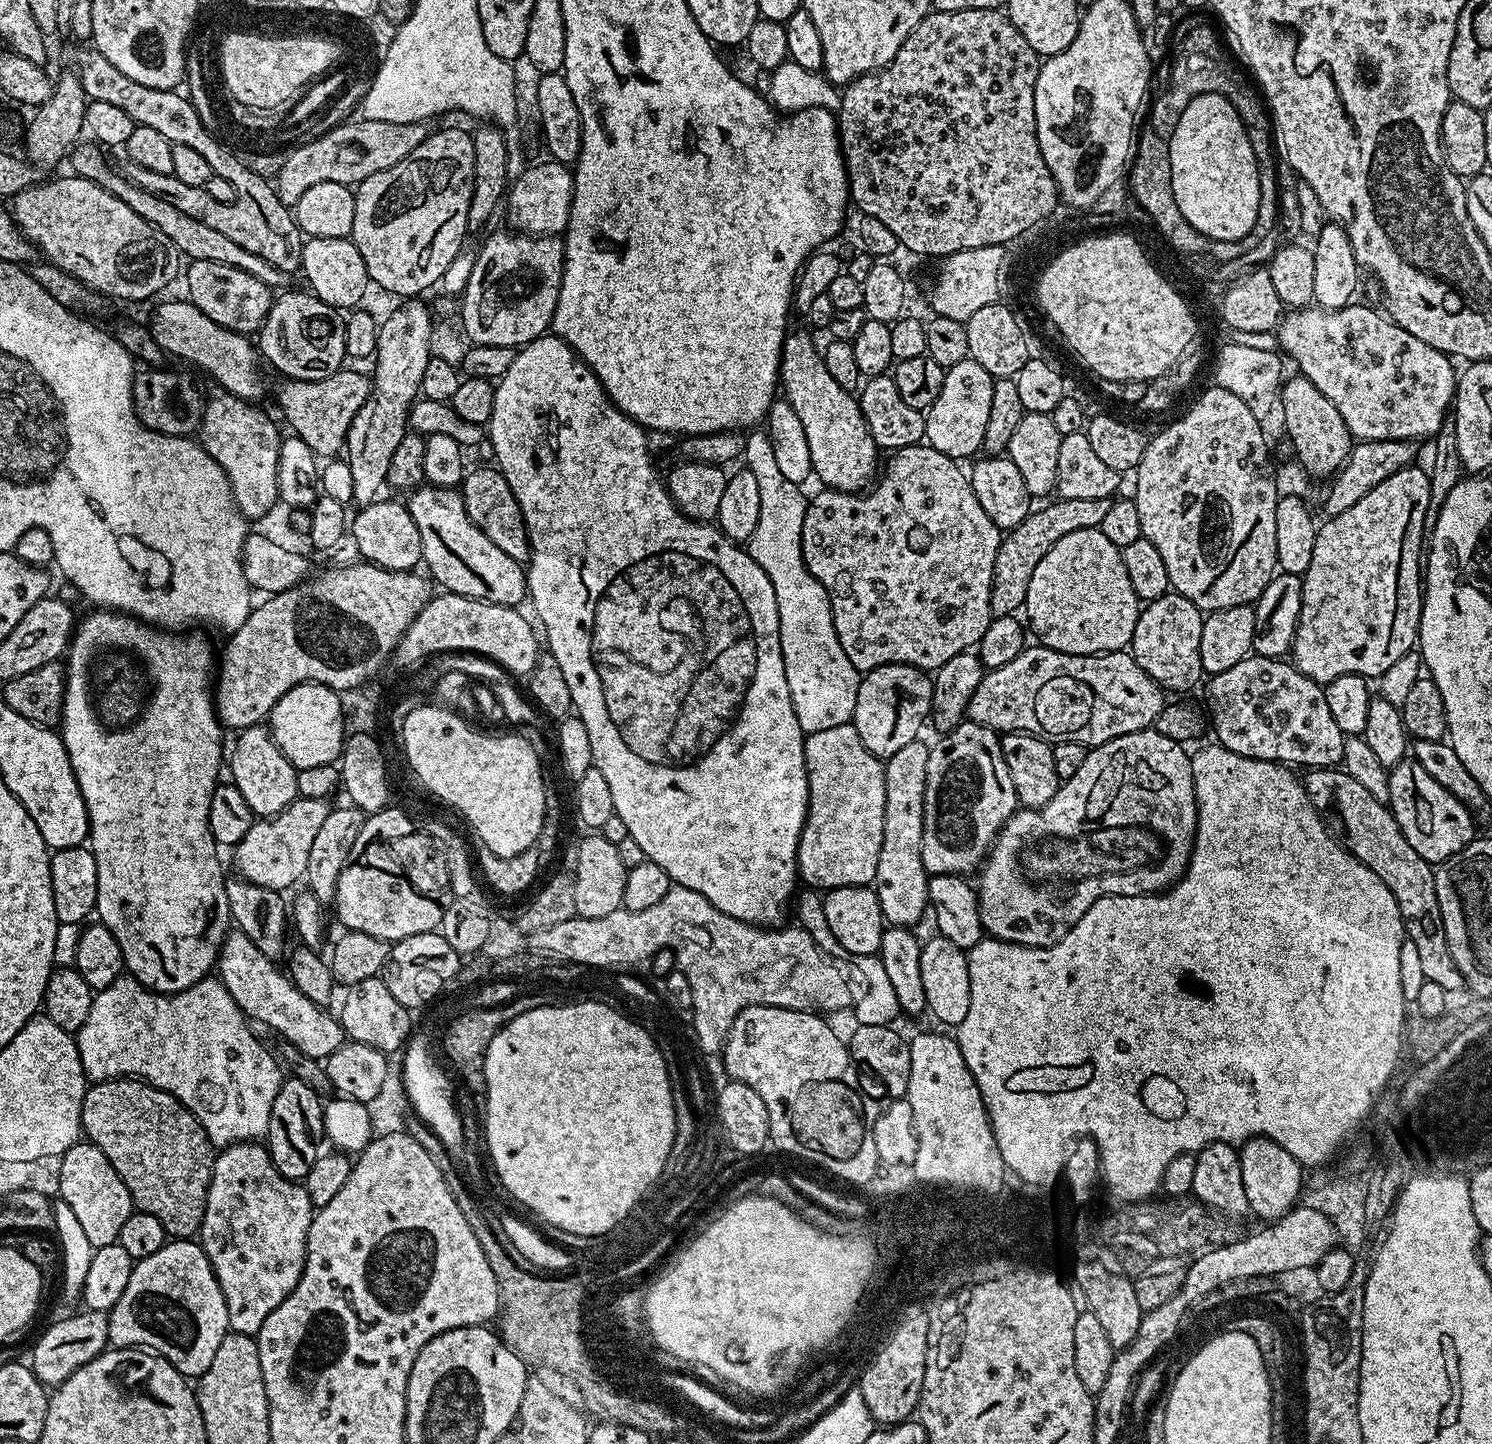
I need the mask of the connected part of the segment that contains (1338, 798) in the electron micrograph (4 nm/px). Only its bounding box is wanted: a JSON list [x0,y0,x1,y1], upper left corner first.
[1302,767,1464,992]

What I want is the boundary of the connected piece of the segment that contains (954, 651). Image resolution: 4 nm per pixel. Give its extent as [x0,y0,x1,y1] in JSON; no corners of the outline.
[802,442,1002,674]

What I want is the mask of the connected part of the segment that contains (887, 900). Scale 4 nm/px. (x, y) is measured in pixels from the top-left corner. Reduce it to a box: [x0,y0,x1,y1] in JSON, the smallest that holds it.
[874,738,929,929]

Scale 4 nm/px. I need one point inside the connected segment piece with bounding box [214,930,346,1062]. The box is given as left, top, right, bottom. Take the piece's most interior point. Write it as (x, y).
(252, 981)

